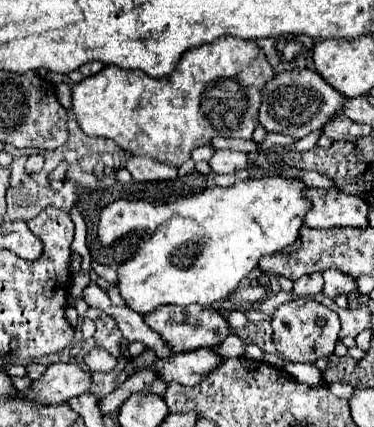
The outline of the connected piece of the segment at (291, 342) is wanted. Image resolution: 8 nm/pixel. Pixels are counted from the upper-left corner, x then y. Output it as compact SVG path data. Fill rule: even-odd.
M296 298L286 304L280 304L272 316L274 346L284 360L290 362L314 362L322 356L330 356L336 346L340 332L340 320L334 310L316 302L314 298Z

